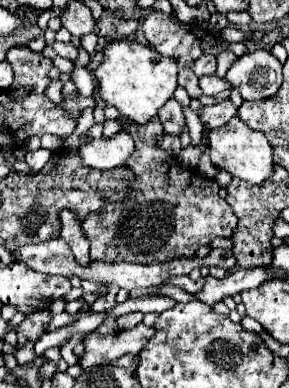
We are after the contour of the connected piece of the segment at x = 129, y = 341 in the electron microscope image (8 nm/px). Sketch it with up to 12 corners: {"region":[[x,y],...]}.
{"region":[[139,323],[115,335],[85,335],[81,369],[137,355],[153,337]]}

